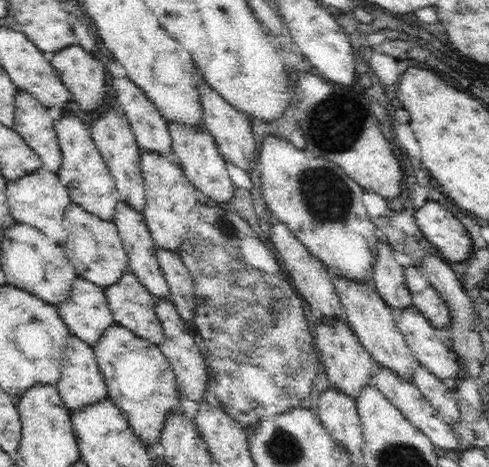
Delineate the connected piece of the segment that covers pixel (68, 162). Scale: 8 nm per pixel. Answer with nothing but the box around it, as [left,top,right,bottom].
[54,115,120,223]

